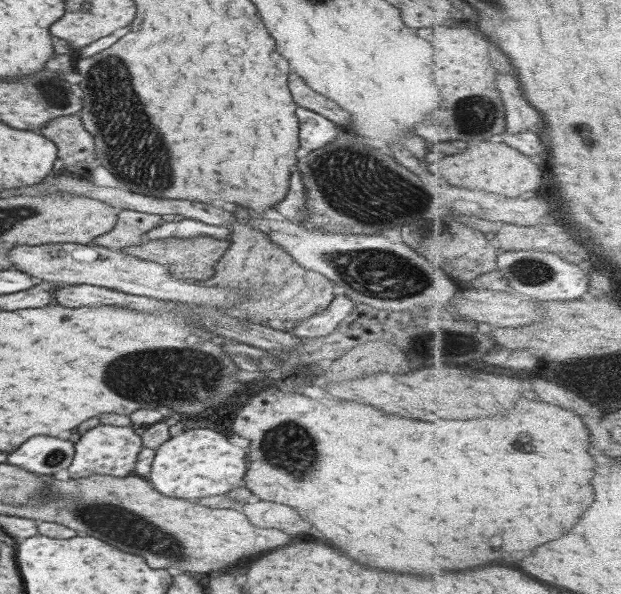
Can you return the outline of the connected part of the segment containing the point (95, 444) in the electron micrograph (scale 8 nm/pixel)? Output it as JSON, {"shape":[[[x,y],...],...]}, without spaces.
{"shape":[[[99,424],[97,427],[85,431],[82,435],[79,435],[78,441],[73,444],[73,458],[68,464],[63,476],[70,477],[72,479],[80,479],[86,475],[109,475],[112,477],[124,477],[132,474],[132,469],[135,467],[135,463],[142,449],[141,436],[134,433],[134,427],[115,427]]]}

